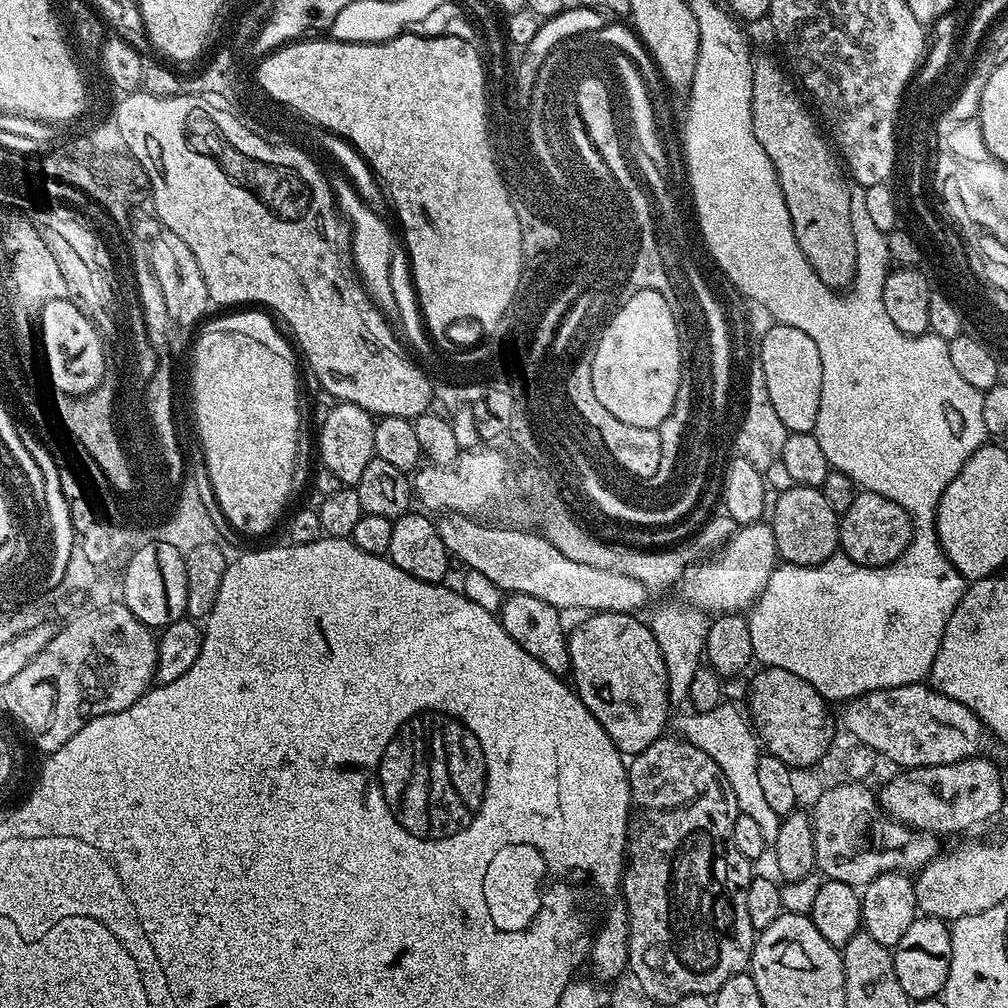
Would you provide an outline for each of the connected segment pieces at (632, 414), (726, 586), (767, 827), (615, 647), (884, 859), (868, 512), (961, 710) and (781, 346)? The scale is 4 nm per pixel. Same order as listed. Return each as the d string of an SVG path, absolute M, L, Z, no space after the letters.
M642 290L626 302L616 316L616 324L608 328L608 336L600 344L600 352L594 357L594 395L614 418L630 422L630 426L660 428L671 414L678 394L680 380L680 347L678 346L678 326L666 298L654 290Z
M764 522L737 527L732 535L709 556L712 556L709 560L704 560L701 564L694 562L685 568L680 580L680 587L682 586L683 591L679 599L693 608L700 609L705 614L743 613L751 609L756 599L764 593L770 574L778 566L774 534L771 527Z
M722 702L714 710L705 712L693 711L692 716L684 716L680 720L679 735L688 740L698 750L706 750L714 762L718 762L722 774L726 774L726 782L730 782L730 790L734 790L734 798L738 798L740 811L750 814L754 818L755 824L762 829L762 834L766 834L769 842L778 838L778 826L782 819L778 814L774 814L766 802L766 797L758 783L758 762L762 755L761 745L758 737L745 713L740 712L729 702Z
M593 612L591 614L585 615L583 617L584 621L581 622L580 625L577 626L576 629L571 629L570 635L568 636L568 653L570 654L570 662L572 663L570 669L570 680L576 689L576 693L580 695L582 698L582 702L586 706L586 710L590 710L590 714L594 714L594 718L598 718L598 722L602 726L602 730L606 730L606 734L610 734L610 738L614 742L614 746L618 751L623 754L625 757L631 758L636 756L642 750L646 750L646 746L650 746L654 741L660 739L661 736L665 735L666 729L664 728L668 724L668 711L670 711L670 705L668 703L668 679L666 678L666 662L662 662L662 650L658 650L658 642L654 638L654 634L652 633L651 627L647 623L644 624L640 621L641 617L639 615L633 614L631 612Z
M837 782L827 788L811 809L812 829L814 830L814 850L816 851L817 869L827 879L851 884L860 890L874 878L887 872L902 872L905 874L919 873L928 863L940 855L942 845L937 837L930 832L920 832L916 828L908 828L898 820L892 819L883 808L875 791L868 789L864 782Z
M857 491L854 502L850 502L850 510L846 510L840 516L839 551L850 557L858 566L881 568L892 564L908 549L911 541L911 514L902 510L898 502L882 498L882 494Z
M924 682L870 691L847 701L843 708L842 720L845 728L854 736L852 738L857 743L870 746L877 755L883 759L888 758L896 764L895 767L904 770L925 768L928 765L950 765L956 761L968 760L979 753L982 744L984 727L979 718L962 703L947 698Z
M773 323L772 328L765 327L763 329L760 342L758 342L758 348L764 354L762 358L762 374L766 374L766 390L770 393L770 402L774 402L774 410L778 414L778 418L782 418L782 426L786 426L789 432L812 432L816 426L816 419L818 418L818 406L820 405L820 399L822 398L822 358L818 354L818 346L814 342L814 338L810 338L810 334L806 334L802 330L794 330L794 326L786 326L785 324Z

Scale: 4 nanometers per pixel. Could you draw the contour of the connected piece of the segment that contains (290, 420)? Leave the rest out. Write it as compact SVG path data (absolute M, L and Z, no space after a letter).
M260 310L233 312L236 312L233 316L209 319L199 329L201 332L196 340L196 353L192 356L191 396L215 507L220 507L221 514L238 531L248 536L260 536L275 526L280 515L285 515L284 507L292 492L292 475L296 472L296 443L300 440L297 353L291 343L288 345L284 341L285 333L276 329L277 321L271 315Z

